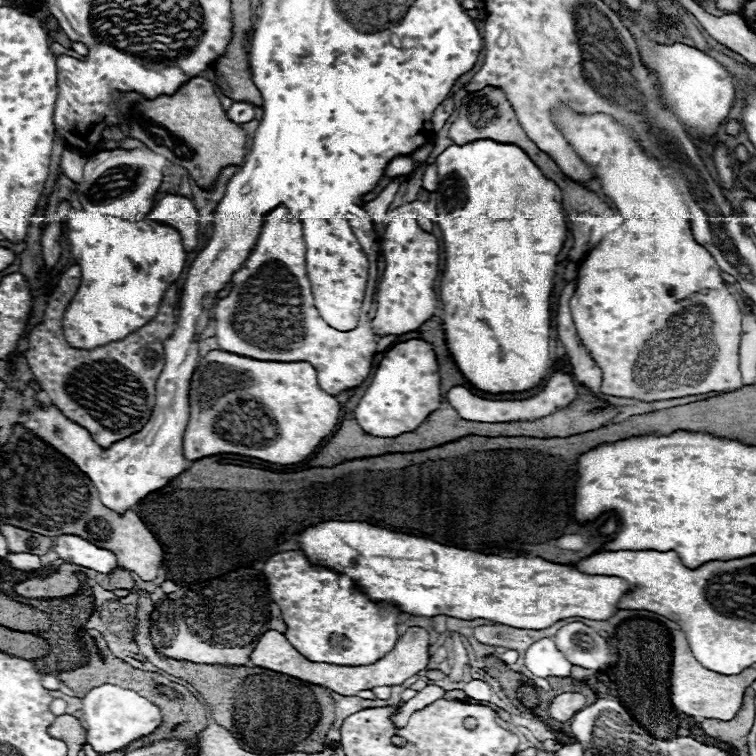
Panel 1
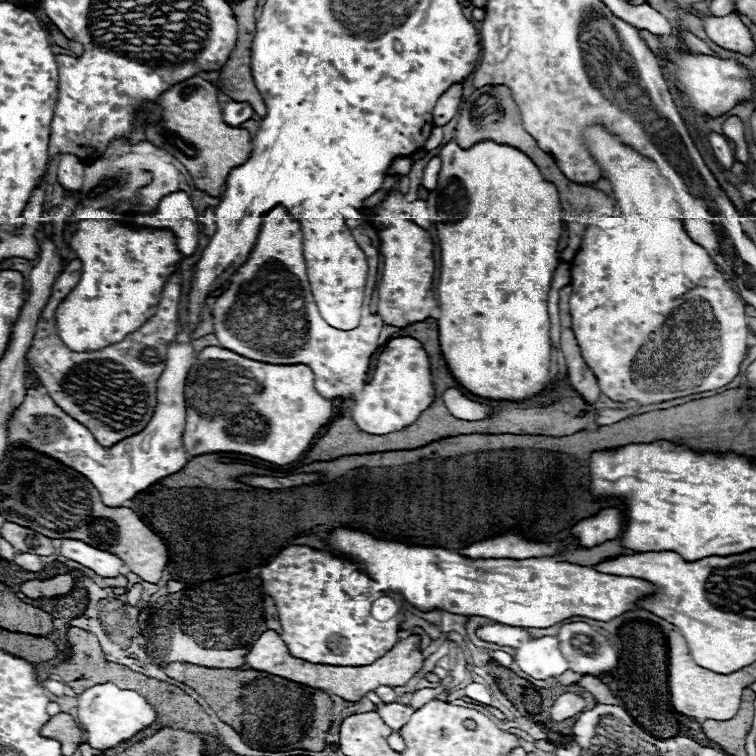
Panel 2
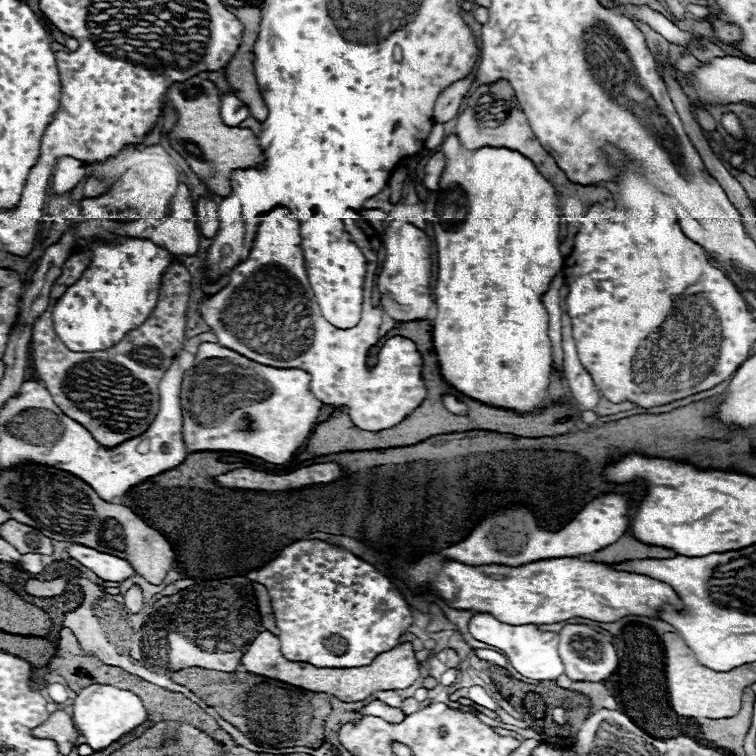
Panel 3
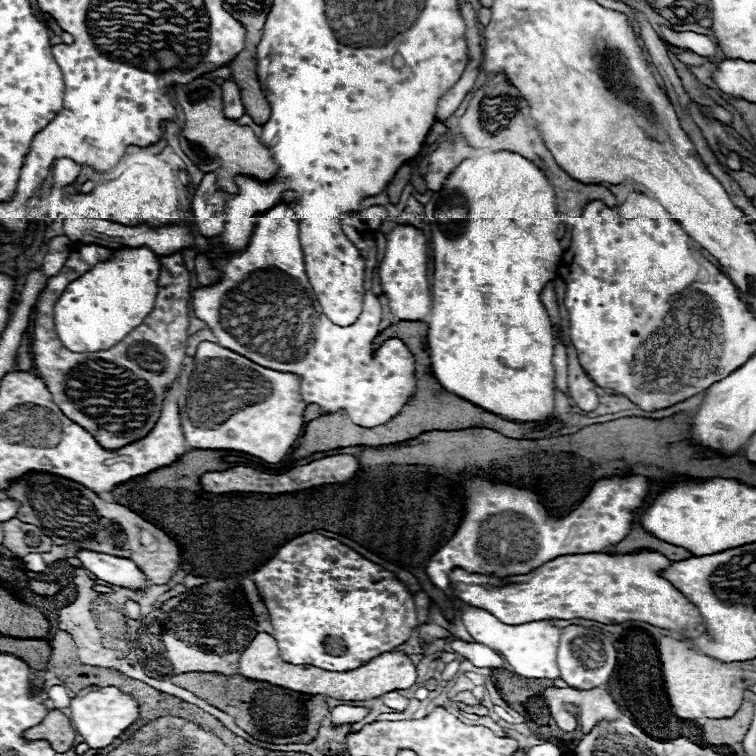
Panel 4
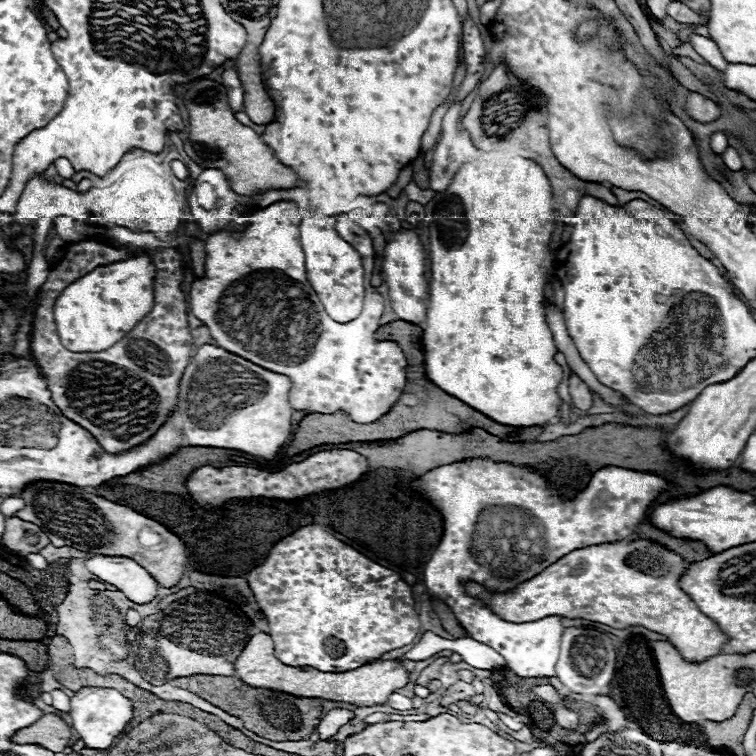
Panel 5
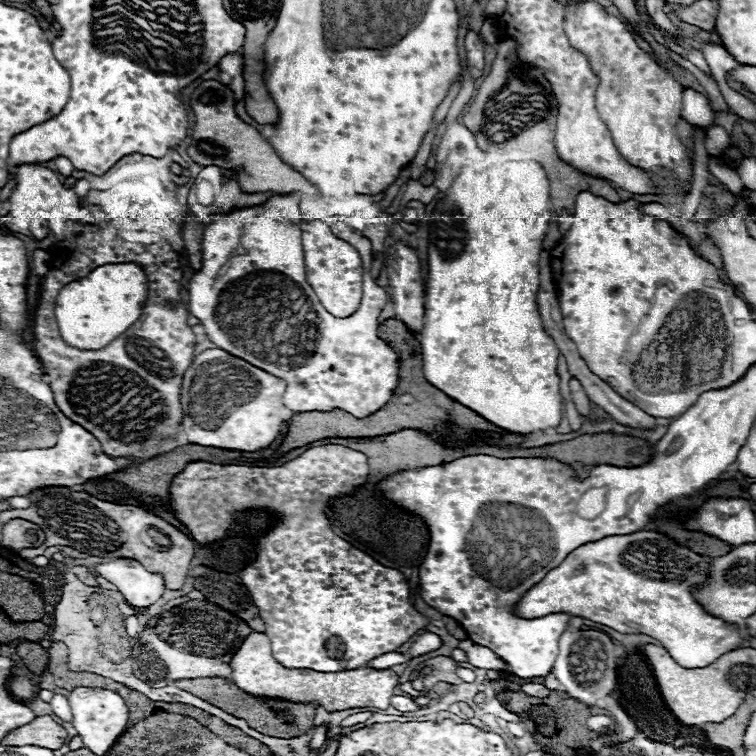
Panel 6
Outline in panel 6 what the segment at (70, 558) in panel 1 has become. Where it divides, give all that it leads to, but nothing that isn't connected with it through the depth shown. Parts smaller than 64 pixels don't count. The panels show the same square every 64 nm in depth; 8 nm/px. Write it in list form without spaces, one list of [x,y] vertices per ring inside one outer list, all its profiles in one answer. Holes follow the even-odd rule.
[[[114,558],[96,564],[94,570],[124,594],[124,598],[138,608],[154,604],[166,590],[160,574],[148,572],[140,562],[130,558]]]

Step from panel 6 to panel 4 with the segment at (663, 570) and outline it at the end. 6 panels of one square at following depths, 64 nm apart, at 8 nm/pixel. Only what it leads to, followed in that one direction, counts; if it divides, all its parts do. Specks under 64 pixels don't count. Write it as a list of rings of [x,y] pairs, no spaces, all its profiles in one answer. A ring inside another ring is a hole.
[[[604,550],[602,552],[590,552],[590,554],[570,554],[554,558],[552,562],[546,562],[544,566],[518,576],[506,576],[496,578],[488,574],[476,574],[466,570],[452,570],[450,584],[458,592],[458,600],[464,604],[470,604],[474,608],[488,610],[504,624],[526,624],[526,622],[538,622],[538,620],[570,620],[570,618],[584,618],[584,620],[596,620],[602,624],[620,624],[626,620],[642,620],[658,628],[672,630],[678,638],[684,638],[684,628],[698,628],[702,624],[702,618],[692,606],[666,578],[660,578],[656,570],[668,568],[670,560],[664,558],[658,552],[642,552],[632,556],[610,556]]]

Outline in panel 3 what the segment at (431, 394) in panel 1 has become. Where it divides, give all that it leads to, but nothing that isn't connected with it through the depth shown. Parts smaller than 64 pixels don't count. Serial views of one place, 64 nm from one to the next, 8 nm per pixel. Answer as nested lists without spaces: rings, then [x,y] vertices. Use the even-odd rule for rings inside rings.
[[[274,208],[262,216],[250,256],[230,272],[228,286],[224,286],[218,294],[210,296],[208,300],[200,304],[200,314],[206,320],[206,324],[212,328],[212,332],[216,334],[220,346],[236,350],[238,354],[266,366],[306,370],[312,378],[310,392],[320,402],[332,404],[332,406],[348,406],[352,422],[362,430],[386,430],[386,428],[398,426],[408,414],[412,414],[428,394],[422,382],[422,356],[416,350],[414,342],[399,336],[399,338],[386,340],[386,344],[378,352],[376,366],[368,367],[368,354],[370,354],[370,348],[380,338],[378,332],[382,324],[382,310],[372,308],[372,302],[370,302],[370,292],[372,292],[372,286],[376,280],[376,268],[378,268],[380,238],[376,230],[360,214],[350,224],[346,220],[346,230],[368,260],[368,272],[366,272],[366,284],[364,284],[366,290],[364,290],[364,304],[362,304],[364,312],[358,326],[340,330],[340,328],[334,328],[330,322],[326,322],[324,316],[320,314],[320,308],[314,300],[314,294],[306,276],[306,268],[304,268],[298,220],[292,218],[292,214],[284,208]]]

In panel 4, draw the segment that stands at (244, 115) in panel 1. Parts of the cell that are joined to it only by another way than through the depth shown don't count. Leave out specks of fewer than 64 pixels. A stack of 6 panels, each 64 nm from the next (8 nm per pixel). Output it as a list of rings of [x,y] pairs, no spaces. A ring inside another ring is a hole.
[[[226,80],[222,84],[222,100],[224,100],[224,116],[230,120],[238,120],[246,114],[246,108],[240,98],[240,90],[232,80]]]

